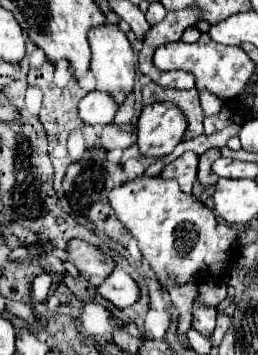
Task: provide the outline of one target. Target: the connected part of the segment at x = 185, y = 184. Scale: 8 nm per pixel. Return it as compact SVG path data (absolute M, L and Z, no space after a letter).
M187 151L179 159L169 163L163 169L161 177L163 179L175 179L183 193L191 193L193 191L193 183L197 179L197 165L199 165L199 155L193 153L193 151Z

